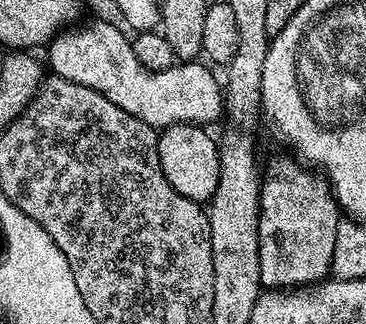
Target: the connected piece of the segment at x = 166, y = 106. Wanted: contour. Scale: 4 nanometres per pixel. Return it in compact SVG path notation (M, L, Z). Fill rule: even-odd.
M88 22L85 26L65 29L47 43L47 65L57 78L94 88L110 104L118 104L122 112L138 116L154 128L176 126L179 122L209 124L224 114L221 79L216 79L203 61L180 62L168 70L147 70L134 56L129 35L124 35L108 22ZM76 29L77 30L72 30Z

